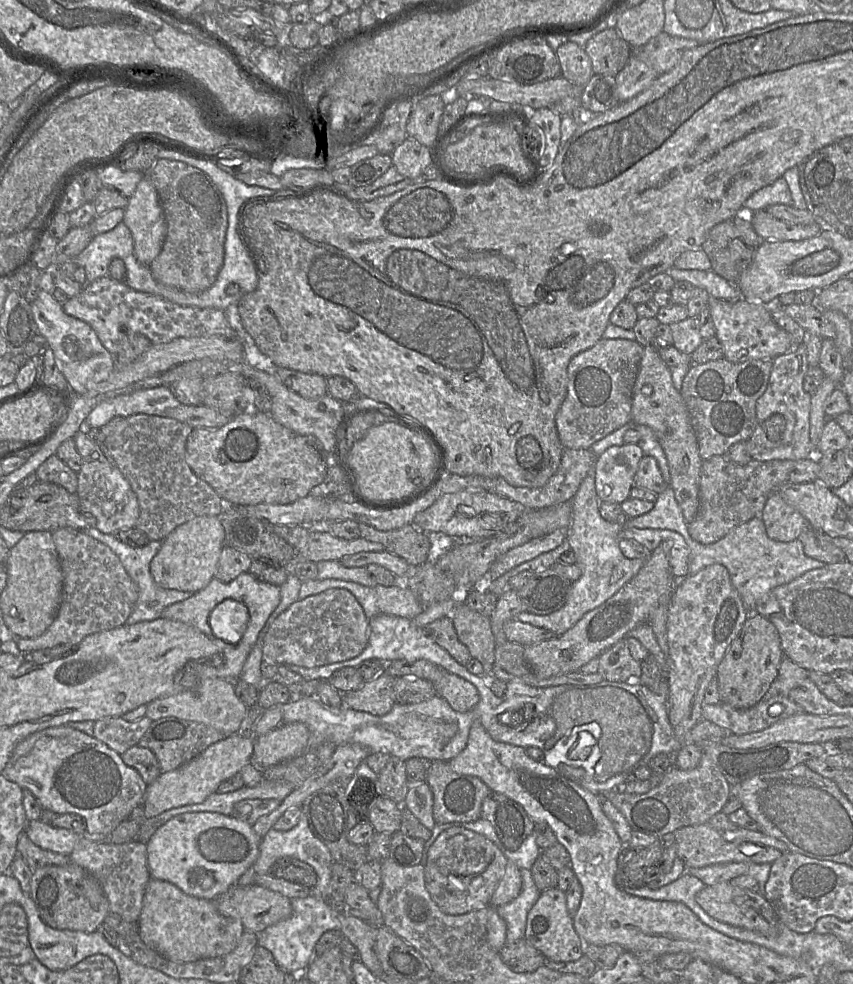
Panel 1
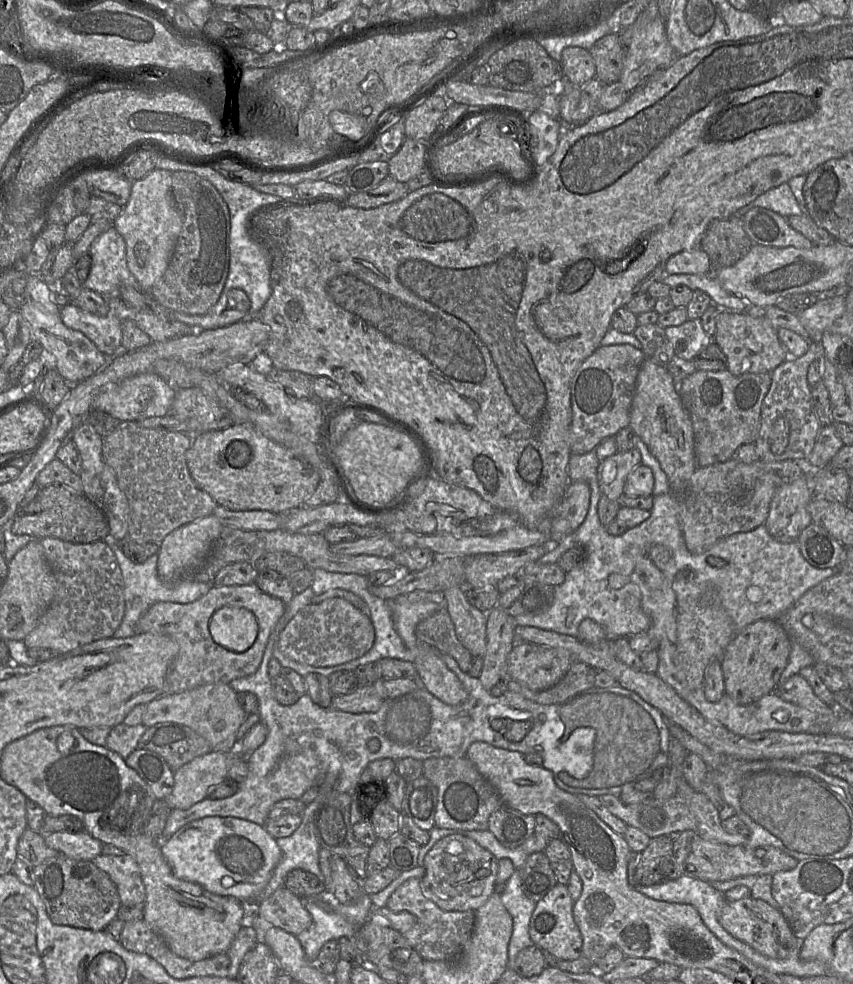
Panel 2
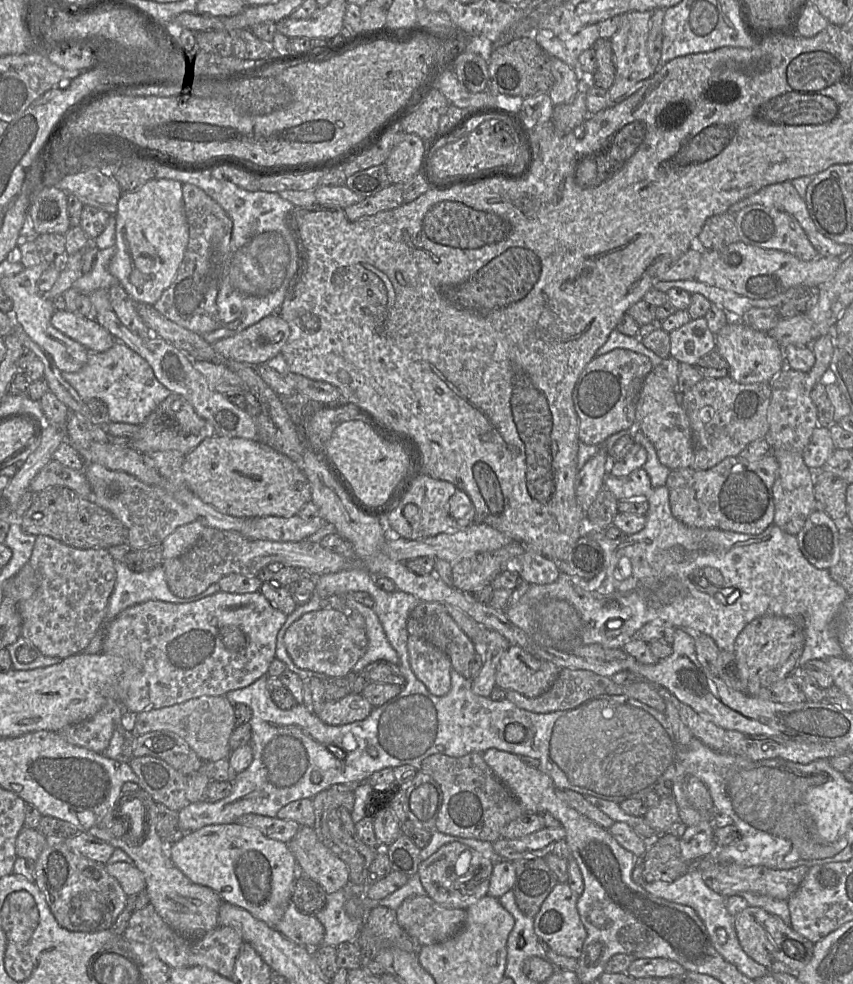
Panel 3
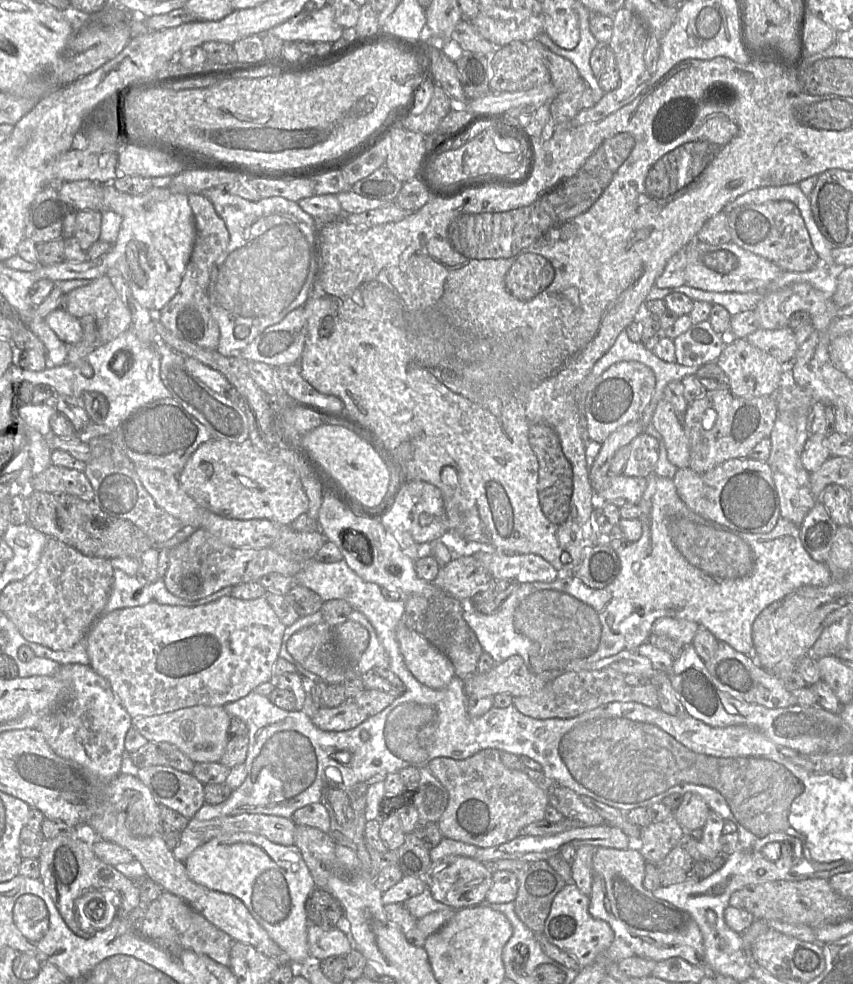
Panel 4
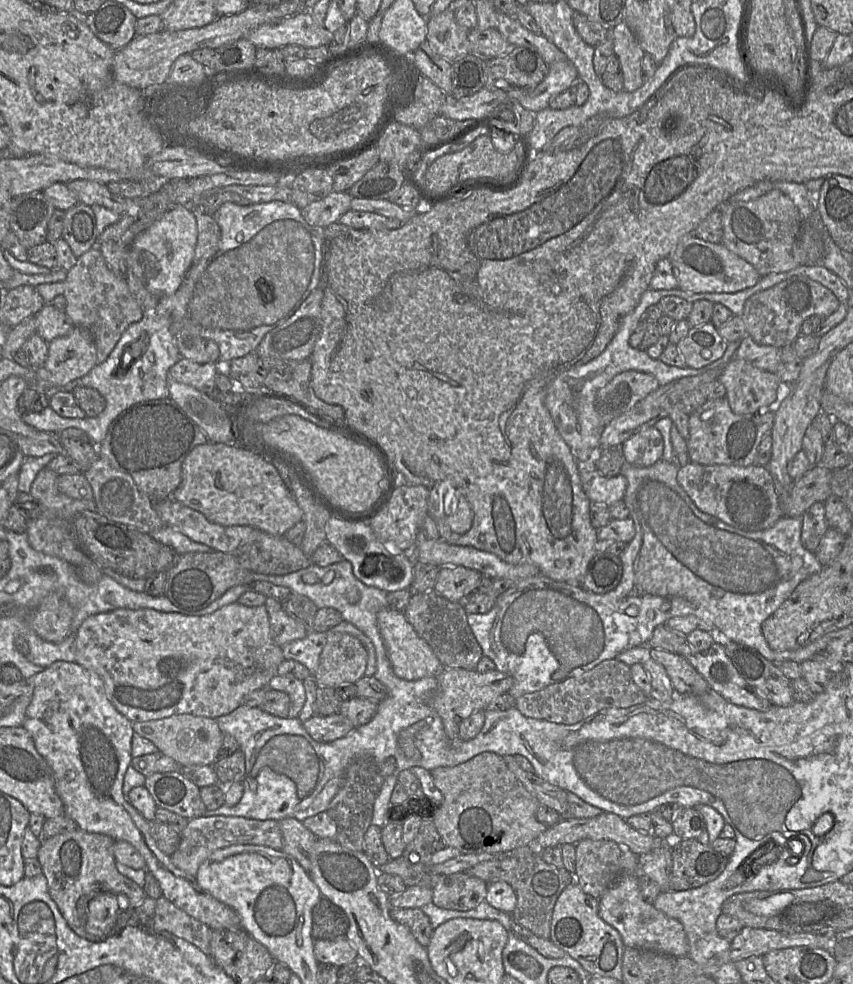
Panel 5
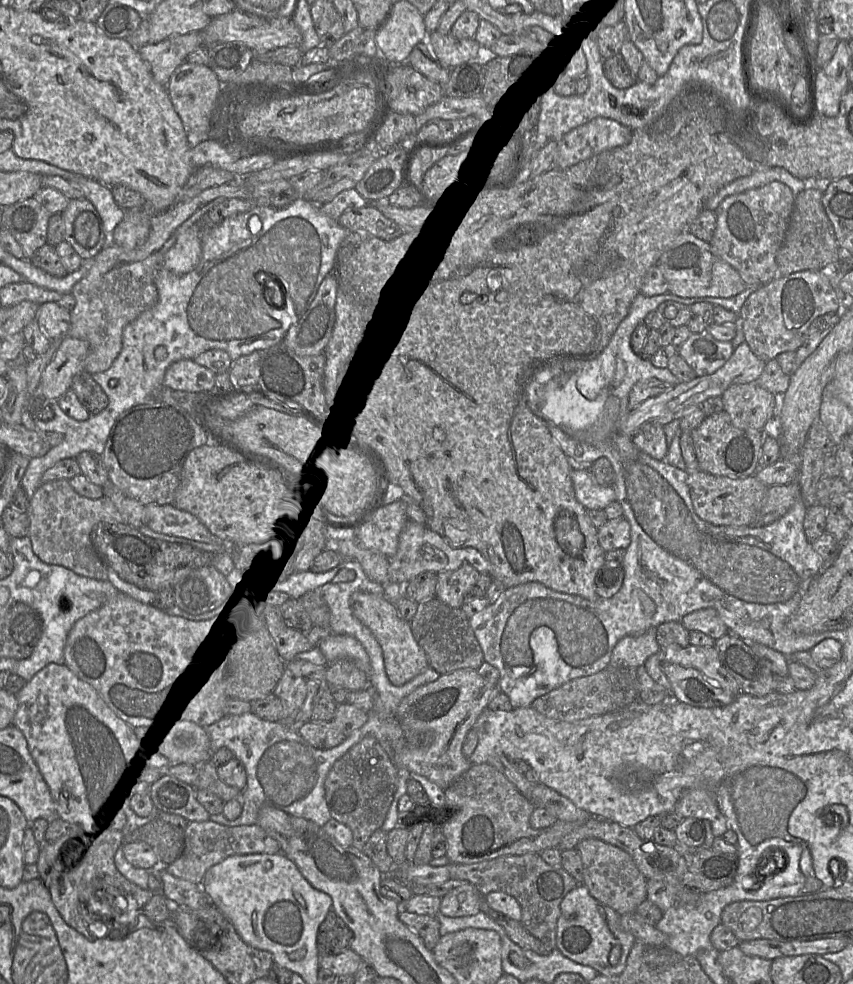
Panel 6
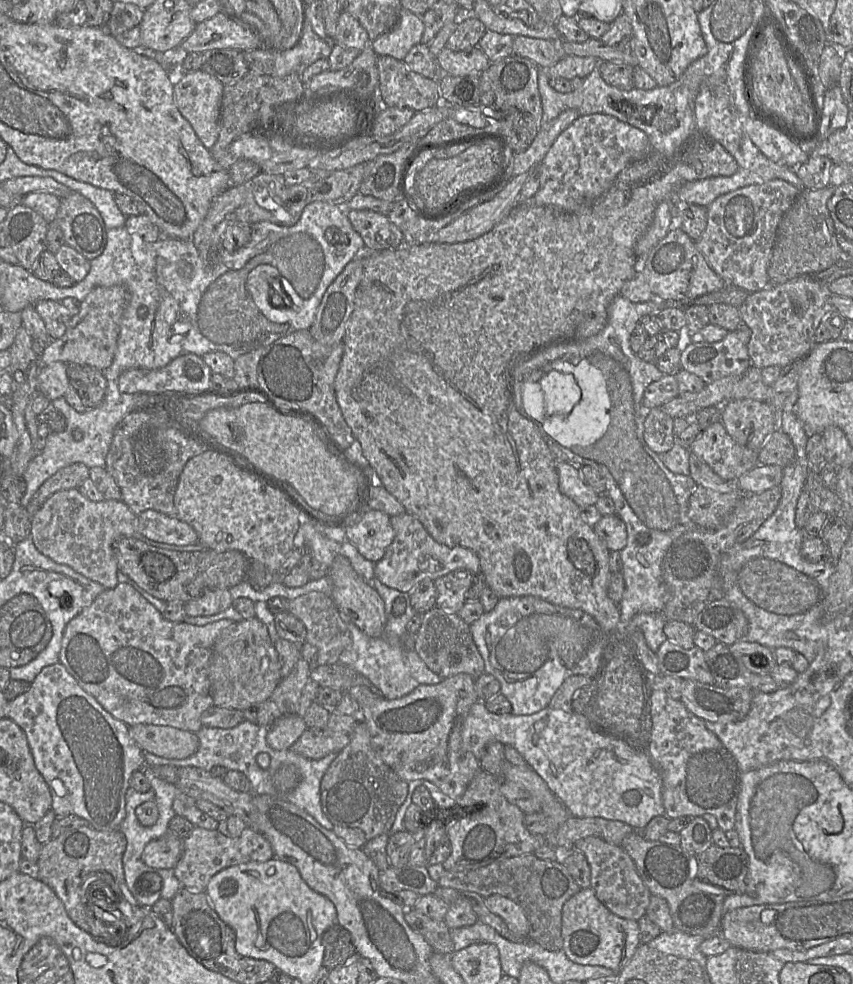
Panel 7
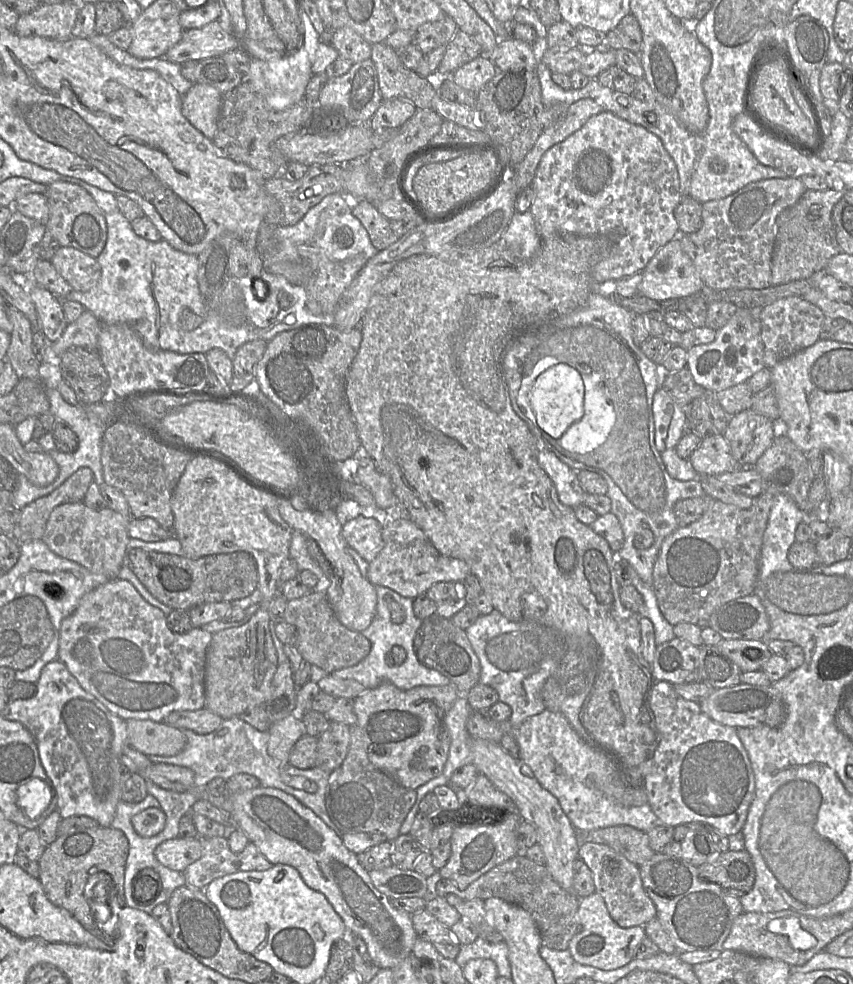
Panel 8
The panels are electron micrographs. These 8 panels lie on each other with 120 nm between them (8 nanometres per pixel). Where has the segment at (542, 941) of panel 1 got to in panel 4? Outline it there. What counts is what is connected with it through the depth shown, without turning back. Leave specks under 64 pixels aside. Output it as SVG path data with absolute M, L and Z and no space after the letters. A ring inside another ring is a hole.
M575 883L566 884L554 897L545 921L543 935L571 957L580 968L594 963L598 955L605 952L614 940L610 925L594 918L589 913L589 896L583 894Z

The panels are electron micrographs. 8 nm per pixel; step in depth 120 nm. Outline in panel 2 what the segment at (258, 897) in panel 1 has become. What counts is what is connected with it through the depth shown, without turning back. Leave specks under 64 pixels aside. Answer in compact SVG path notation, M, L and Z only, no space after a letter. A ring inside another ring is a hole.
M279 888L255 906L255 913L265 921L297 936L312 924L303 900L286 888Z

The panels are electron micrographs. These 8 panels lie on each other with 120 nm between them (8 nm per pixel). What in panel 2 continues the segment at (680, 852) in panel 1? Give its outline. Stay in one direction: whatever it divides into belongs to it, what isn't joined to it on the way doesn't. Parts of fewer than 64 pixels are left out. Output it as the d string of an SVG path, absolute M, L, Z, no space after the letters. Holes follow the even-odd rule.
M698 838L693 843L685 863L685 873L708 883L732 880L748 875L774 875L792 870L798 861L773 846L749 848L744 845L726 845Z

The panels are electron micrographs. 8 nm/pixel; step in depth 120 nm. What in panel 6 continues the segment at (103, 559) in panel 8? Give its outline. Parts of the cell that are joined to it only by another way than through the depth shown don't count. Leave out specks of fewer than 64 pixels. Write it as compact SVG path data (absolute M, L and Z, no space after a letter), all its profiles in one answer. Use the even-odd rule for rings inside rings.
M61 479L41 483L30 500L28 536L32 550L47 564L60 565L74 573L96 580L108 580L107 566L95 551L91 533L100 522L124 523L115 504L108 497L90 499L79 495Z

